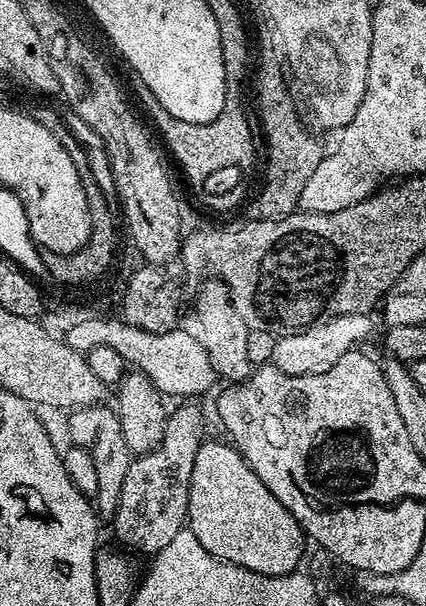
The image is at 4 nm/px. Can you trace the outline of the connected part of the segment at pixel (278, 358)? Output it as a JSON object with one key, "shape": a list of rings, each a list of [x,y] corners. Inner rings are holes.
{"shape":[[[344,313],[343,316],[320,319],[305,330],[280,335],[272,353],[271,362],[288,375],[311,375],[327,372],[349,350],[360,345],[373,330],[372,317],[363,313]]]}

